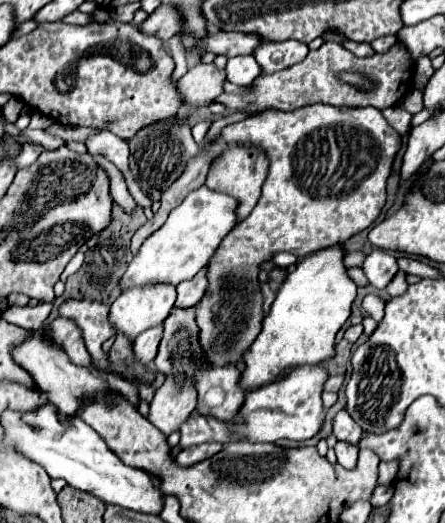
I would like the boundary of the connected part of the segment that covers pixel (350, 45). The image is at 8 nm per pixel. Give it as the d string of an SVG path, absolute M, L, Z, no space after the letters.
M343 41L343 47L347 51L351 51L353 55L357 57L367 57L367 55L373 55L373 49L369 43L355 43L355 41Z

